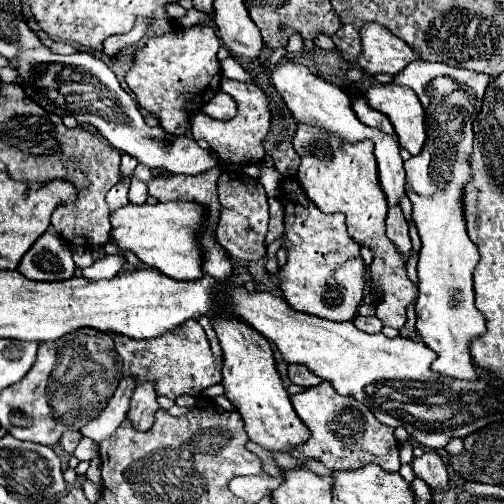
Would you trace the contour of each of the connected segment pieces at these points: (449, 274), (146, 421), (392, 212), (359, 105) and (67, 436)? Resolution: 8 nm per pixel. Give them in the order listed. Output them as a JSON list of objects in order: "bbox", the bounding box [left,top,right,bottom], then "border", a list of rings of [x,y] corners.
[{"bbox":[391,60,493,380],"border":[[[415,60],[411,62],[401,74],[393,78],[391,84],[407,86],[411,88],[417,98],[421,100],[425,108],[425,124],[427,124],[427,142],[421,150],[421,154],[411,156],[405,162],[407,182],[405,182],[405,194],[409,196],[413,204],[411,222],[415,224],[419,238],[421,238],[421,250],[419,250],[419,262],[417,262],[417,278],[419,278],[419,296],[415,302],[417,312],[417,324],[415,330],[435,354],[437,360],[431,364],[433,372],[459,378],[459,380],[477,380],[475,364],[469,354],[471,340],[485,334],[485,316],[475,308],[475,292],[473,292],[473,268],[479,262],[479,250],[469,240],[465,230],[465,216],[463,216],[463,190],[465,184],[471,180],[471,144],[473,144],[473,118],[481,110],[481,102],[485,96],[485,90],[493,82],[491,76],[477,74],[473,70],[461,70],[455,66],[439,64],[439,62],[425,62]]]},{"bbox":[127,384,159,432],"border":[[[137,384],[133,396],[131,396],[131,408],[127,418],[133,422],[135,428],[141,432],[147,430],[153,424],[153,414],[159,410],[157,394],[153,384]]]},{"bbox":[387,206,411,258],"border":[[[391,206],[387,214],[387,236],[397,246],[403,258],[411,256],[411,240],[409,240],[409,224],[403,216],[401,206]]]},{"bbox":[353,98,395,134],"border":[[[355,98],[355,100],[353,100],[353,112],[355,112],[357,118],[359,118],[363,124],[367,124],[367,126],[379,128],[379,130],[383,130],[383,132],[387,132],[387,134],[393,134],[393,132],[395,132],[393,126],[391,126],[391,122],[389,122],[389,118],[387,118],[385,114],[381,114],[381,112],[373,110],[373,108],[367,104],[365,98]]]},{"bbox":[61,430,83,454],"border":[[[67,430],[67,432],[63,432],[63,436],[61,436],[61,448],[71,454],[71,452],[75,450],[75,446],[79,444],[81,438],[83,438],[81,432],[71,432],[71,430]]]}]

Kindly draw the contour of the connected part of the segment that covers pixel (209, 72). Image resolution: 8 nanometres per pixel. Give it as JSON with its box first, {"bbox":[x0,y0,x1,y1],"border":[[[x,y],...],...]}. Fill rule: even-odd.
{"bbox":[125,24,221,134],"border":[[[207,24],[149,38],[147,44],[135,52],[135,64],[127,72],[125,82],[135,94],[139,106],[155,114],[165,132],[187,134],[189,130],[187,104],[201,108],[219,92],[221,84],[221,66],[217,60],[219,48],[221,40],[217,38],[215,30]]]}

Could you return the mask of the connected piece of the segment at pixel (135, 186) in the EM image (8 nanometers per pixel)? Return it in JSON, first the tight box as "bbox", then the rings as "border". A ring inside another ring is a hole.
{"bbox":[129,176,147,204],"border":[[[131,176],[131,186],[129,186],[129,202],[133,202],[133,204],[143,204],[145,200],[147,200],[147,186],[141,182],[141,180],[137,180],[135,176]]]}

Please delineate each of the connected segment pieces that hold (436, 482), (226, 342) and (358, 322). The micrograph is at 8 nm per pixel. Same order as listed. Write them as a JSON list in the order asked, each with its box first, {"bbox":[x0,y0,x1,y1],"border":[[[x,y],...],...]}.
[{"bbox":[411,450,449,488],"border":[[[427,450],[419,460],[413,460],[411,466],[413,466],[415,476],[425,480],[433,488],[449,484],[447,466],[445,466],[443,458],[437,452],[433,452],[433,450]]]},{"bbox":[213,316,309,452],"border":[[[221,316],[213,320],[213,330],[217,332],[223,350],[223,386],[225,396],[233,402],[243,418],[245,432],[249,440],[259,444],[269,452],[287,452],[309,440],[309,428],[295,414],[289,394],[277,374],[273,352],[269,342],[257,334],[253,328],[237,318]]]},{"bbox":[353,316,383,334],"border":[[[357,316],[357,318],[353,320],[353,324],[355,324],[359,330],[367,332],[367,334],[377,334],[377,332],[381,332],[381,328],[383,328],[383,324],[379,322],[377,316]]]}]

